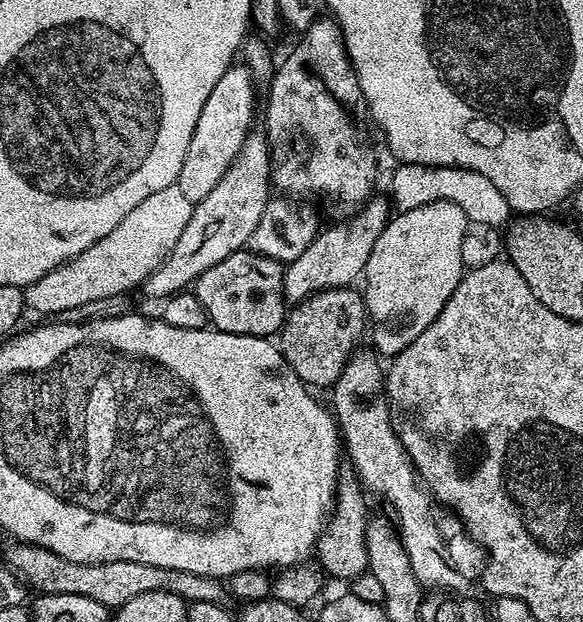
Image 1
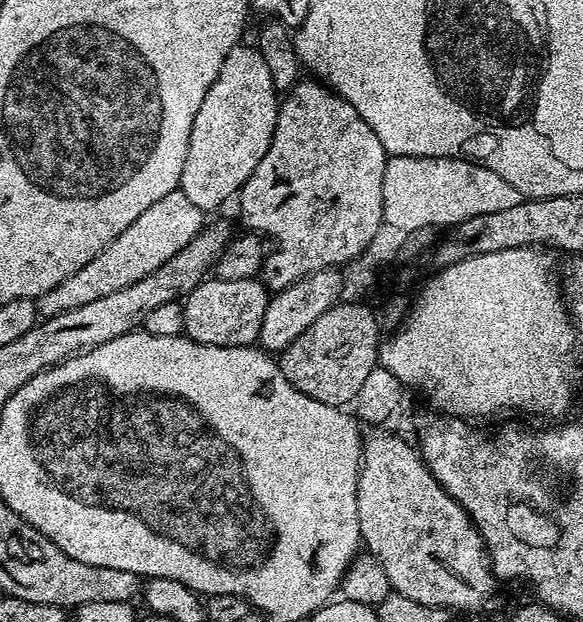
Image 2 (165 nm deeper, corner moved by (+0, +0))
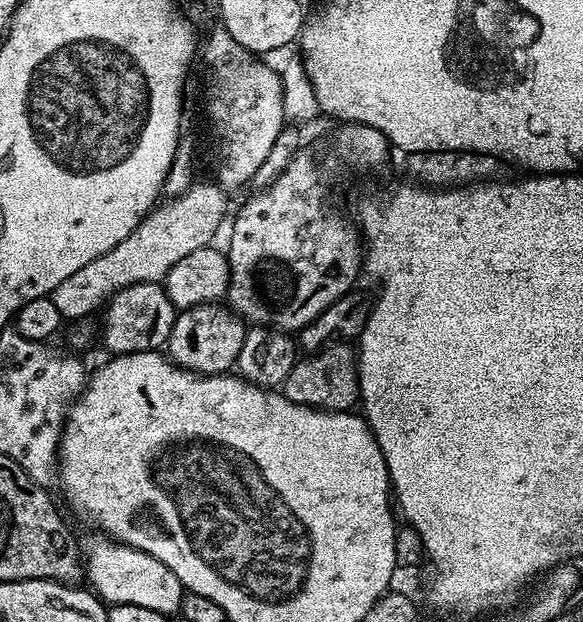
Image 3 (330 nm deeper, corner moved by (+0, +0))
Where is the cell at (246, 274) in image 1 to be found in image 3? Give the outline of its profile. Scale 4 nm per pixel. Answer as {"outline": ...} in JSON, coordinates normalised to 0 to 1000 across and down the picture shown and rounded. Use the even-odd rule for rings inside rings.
{"outline":[[[377,486],[341,489],[331,495],[314,497],[304,506],[285,555],[285,566],[295,584],[317,592],[322,598],[346,605],[391,601],[403,593],[420,532],[420,516],[413,514],[396,494]]]}

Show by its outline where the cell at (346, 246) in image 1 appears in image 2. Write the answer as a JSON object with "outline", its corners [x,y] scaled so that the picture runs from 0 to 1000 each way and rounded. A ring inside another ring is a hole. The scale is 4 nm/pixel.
{"outline":[[[581,429],[554,431],[511,453],[504,453],[496,463],[472,471],[461,481],[456,492],[456,505],[449,511],[449,531],[443,548],[444,558],[461,569],[479,569],[525,531],[551,505],[559,505],[575,489],[585,487],[588,473],[592,439]]]}

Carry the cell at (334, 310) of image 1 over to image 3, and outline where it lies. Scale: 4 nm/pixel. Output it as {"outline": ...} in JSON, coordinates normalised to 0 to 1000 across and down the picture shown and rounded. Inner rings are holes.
{"outline":[[[578,550],[549,564],[509,577],[508,587],[487,611],[484,629],[497,646],[527,656],[547,656],[559,662],[593,662],[609,658],[617,635],[617,616],[611,606],[612,568],[595,551]]]}

